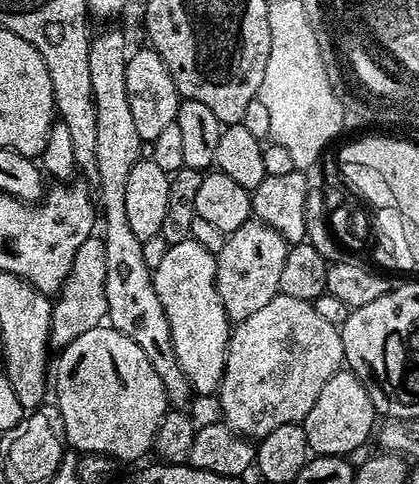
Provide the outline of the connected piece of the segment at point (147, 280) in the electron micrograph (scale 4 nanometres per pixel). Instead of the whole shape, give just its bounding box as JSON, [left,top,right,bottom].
[88,29,192,403]

